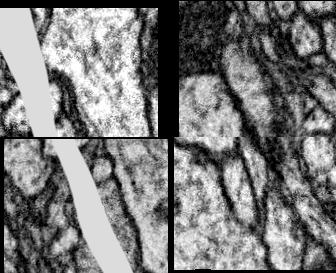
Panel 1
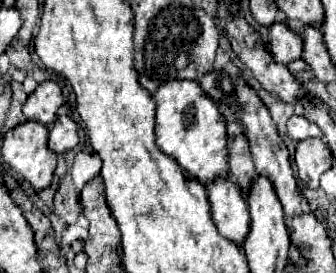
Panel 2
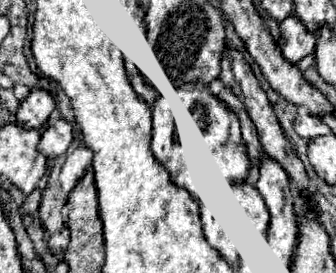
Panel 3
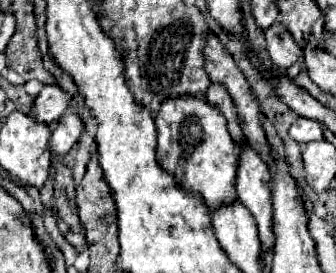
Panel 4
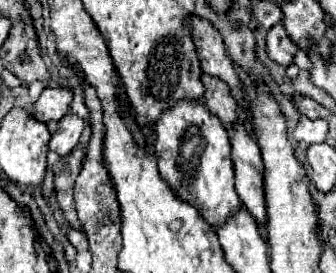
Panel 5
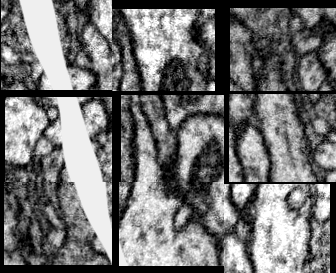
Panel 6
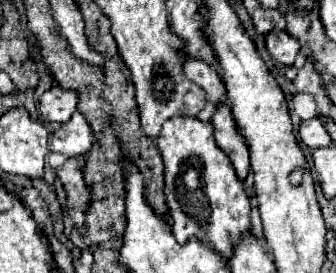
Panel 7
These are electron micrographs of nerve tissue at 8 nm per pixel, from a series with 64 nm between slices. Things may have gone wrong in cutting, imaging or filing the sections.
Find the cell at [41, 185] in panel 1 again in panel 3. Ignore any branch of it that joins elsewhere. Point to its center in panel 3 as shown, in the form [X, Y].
[14, 151]

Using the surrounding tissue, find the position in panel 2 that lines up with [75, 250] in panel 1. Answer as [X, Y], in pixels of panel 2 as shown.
[86, 242]

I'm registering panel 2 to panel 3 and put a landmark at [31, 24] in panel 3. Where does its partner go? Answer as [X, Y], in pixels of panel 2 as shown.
[41, 20]

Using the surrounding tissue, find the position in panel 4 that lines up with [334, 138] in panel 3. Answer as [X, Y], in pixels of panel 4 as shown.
[325, 142]

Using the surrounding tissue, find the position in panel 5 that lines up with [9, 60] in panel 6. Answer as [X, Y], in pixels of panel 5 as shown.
[8, 86]

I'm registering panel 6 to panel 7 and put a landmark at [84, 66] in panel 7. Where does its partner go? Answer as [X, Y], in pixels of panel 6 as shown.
[110, 49]

